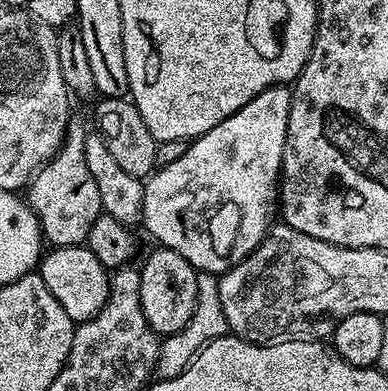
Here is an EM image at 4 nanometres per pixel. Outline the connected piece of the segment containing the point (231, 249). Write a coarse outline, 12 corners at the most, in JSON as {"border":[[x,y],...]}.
{"border":[[291,89],[145,177],[141,227],[198,272],[260,246]]}

